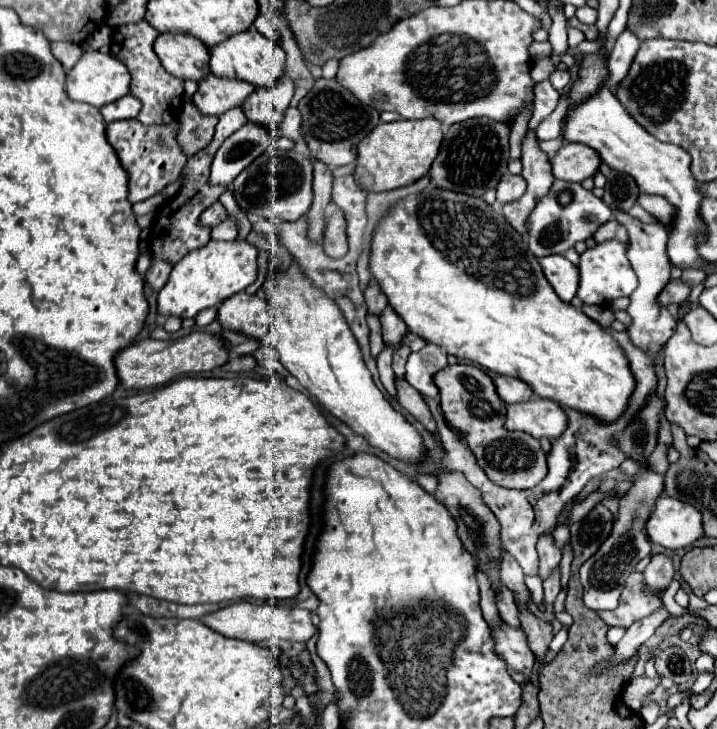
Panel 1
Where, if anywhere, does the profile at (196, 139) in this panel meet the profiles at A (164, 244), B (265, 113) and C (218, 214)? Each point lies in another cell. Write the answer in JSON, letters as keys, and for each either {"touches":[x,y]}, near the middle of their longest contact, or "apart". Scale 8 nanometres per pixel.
{"A":{"touches":[210,141]},"B":"apart","C":"apart"}

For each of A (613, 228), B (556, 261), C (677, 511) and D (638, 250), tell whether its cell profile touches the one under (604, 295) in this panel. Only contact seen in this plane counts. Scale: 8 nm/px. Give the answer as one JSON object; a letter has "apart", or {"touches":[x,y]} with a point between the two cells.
{"A":{"touches":[613,238]},"B":{"touches":[577,280]},"C":"apart","D":{"touches":[633,269]}}

